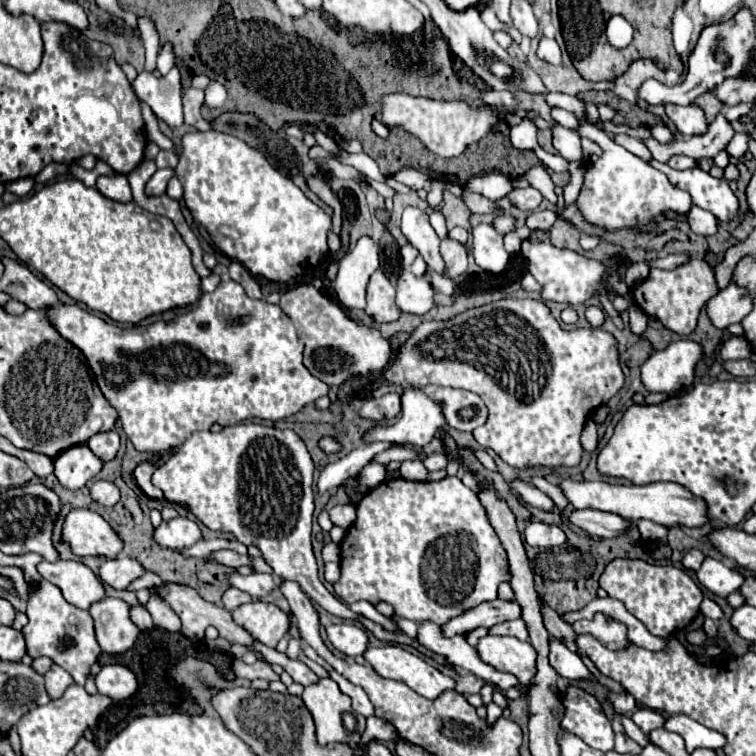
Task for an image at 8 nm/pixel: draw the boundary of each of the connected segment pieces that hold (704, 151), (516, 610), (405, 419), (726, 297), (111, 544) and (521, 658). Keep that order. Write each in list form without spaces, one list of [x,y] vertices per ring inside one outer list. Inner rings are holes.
[[[720,113],[714,123],[708,125],[708,131],[704,135],[692,135],[680,141],[674,141],[670,145],[660,145],[656,139],[648,139],[646,145],[652,153],[652,157],[660,163],[666,163],[672,155],[688,155],[692,159],[702,157],[714,157],[718,151],[722,151],[728,141],[734,137],[734,131],[730,123]]]
[[[490,601],[490,603],[480,603],[478,607],[472,607],[464,611],[464,615],[452,617],[448,623],[444,623],[440,629],[444,635],[464,635],[476,627],[492,627],[496,623],[516,619],[520,617],[520,605],[516,601]]]
[[[420,389],[402,391],[402,413],[394,425],[376,425],[364,435],[364,443],[372,441],[394,441],[406,445],[428,445],[436,431],[446,425],[442,415],[442,403],[436,403]]]
[[[734,281],[708,301],[708,315],[720,329],[726,329],[732,323],[740,323],[750,311],[752,295],[748,295],[748,289],[736,285]]]
[[[74,509],[74,511],[70,511],[70,515],[66,517],[66,523],[64,523],[62,539],[68,541],[72,551],[76,555],[80,555],[80,557],[92,555],[92,557],[114,559],[122,551],[120,535],[116,535],[116,531],[110,527],[110,523],[106,519],[102,519],[98,513],[88,511],[88,509]]]
[[[486,635],[480,639],[476,649],[484,663],[496,667],[498,671],[516,675],[524,687],[536,675],[536,649],[528,641]]]

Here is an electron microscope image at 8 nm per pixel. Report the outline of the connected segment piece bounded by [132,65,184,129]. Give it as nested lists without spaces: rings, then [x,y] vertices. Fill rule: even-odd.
[[[176,65],[164,77],[154,77],[152,73],[142,71],[136,75],[132,87],[136,97],[150,105],[154,115],[166,121],[172,129],[184,123],[181,75]]]

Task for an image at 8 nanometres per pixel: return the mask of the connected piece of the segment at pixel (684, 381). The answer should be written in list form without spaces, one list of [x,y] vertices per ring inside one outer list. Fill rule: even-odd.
[[[680,339],[662,351],[654,351],[642,363],[642,383],[650,393],[676,395],[678,389],[690,387],[694,367],[702,359],[702,345],[696,341]]]

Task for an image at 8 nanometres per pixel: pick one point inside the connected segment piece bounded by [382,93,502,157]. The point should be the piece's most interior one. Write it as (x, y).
(447, 127)

